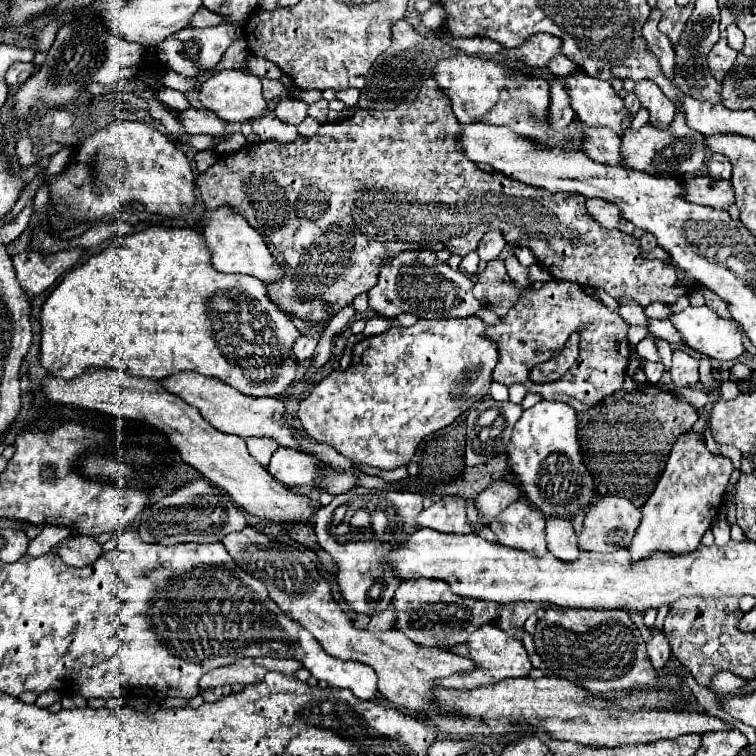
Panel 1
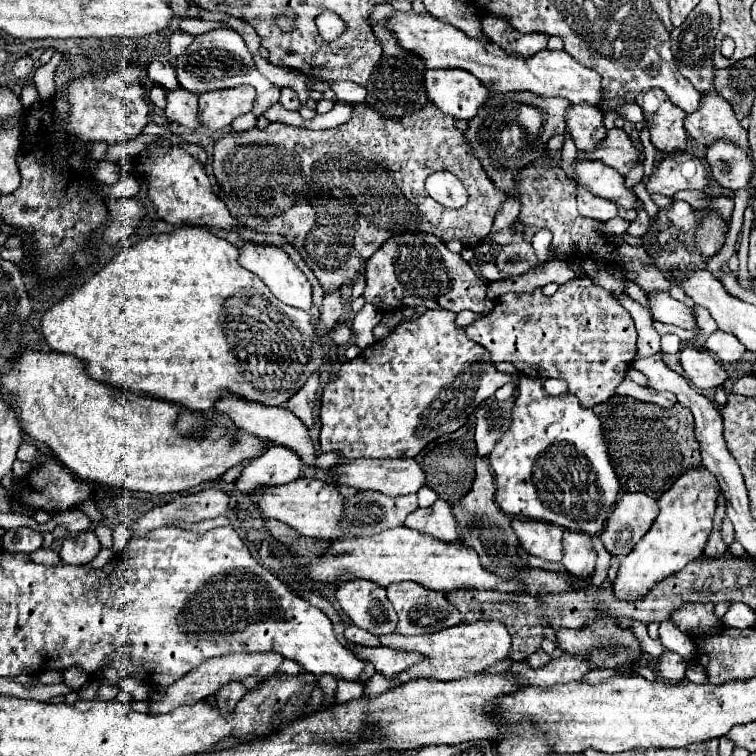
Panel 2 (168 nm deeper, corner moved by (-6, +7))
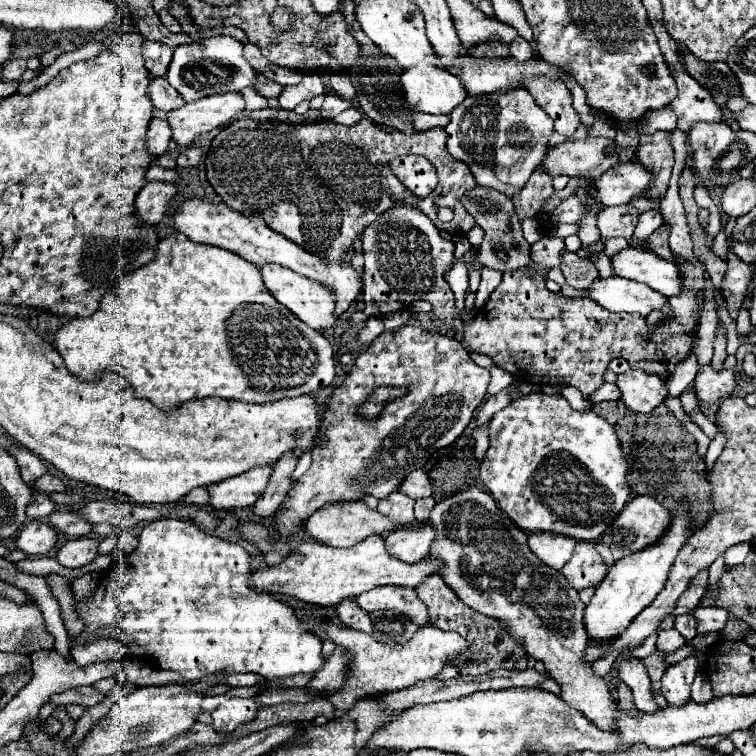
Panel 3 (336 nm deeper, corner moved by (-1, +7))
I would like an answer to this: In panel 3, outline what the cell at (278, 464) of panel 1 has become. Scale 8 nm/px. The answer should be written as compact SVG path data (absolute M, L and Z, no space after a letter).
M256 467L248 473L224 479L208 487L208 505L214 509L234 509L234 507L250 507L258 501L260 493L264 493L270 481L272 467Z

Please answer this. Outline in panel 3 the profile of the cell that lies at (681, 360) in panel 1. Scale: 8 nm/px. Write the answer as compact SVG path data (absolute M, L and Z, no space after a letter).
M708 365L696 377L696 397L708 405L714 405L724 397L730 397L734 389L736 389L734 371L728 371L728 369L712 371Z

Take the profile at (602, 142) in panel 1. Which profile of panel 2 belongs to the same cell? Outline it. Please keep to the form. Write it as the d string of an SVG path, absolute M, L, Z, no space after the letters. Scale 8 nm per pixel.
M569 105L567 131L573 135L579 151L597 149L607 137L603 113L593 105Z

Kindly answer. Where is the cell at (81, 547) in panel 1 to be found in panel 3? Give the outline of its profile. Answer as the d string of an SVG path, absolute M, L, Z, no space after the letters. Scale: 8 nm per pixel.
M80 537L60 547L56 561L66 569L78 569L94 561L96 551L98 551L98 541L94 537Z

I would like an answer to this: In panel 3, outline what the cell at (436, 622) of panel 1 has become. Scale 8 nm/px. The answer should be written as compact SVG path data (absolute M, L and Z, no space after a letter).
M376 587L368 593L354 597L354 603L364 611L400 611L410 615L416 625L428 625L428 611L416 597L414 589Z

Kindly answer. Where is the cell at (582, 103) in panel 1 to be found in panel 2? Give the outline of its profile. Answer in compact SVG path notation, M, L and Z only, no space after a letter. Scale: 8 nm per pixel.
M395 11L387 27L395 31L401 47L423 57L427 67L467 69L469 73L475 73L479 81L489 85L489 89L495 93L531 91L539 97L565 97L571 103L589 103L589 105L597 105L603 99L601 75L585 65L579 65L565 51L545 49L527 59L509 55L495 43L481 43L465 35L461 29L435 19L433 15L417 15L415 11L409 13Z

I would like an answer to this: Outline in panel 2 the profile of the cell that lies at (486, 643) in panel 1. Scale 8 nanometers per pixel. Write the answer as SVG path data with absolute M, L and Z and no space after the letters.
M475 621L469 625L449 627L441 633L427 633L427 635L417 635L417 637L383 635L381 645L393 647L393 649L419 651L419 653L427 655L427 659L421 665L413 665L405 670L410 679L423 677L453 681L453 679L459 679L461 675L483 673L491 665L507 659L509 651L511 651L511 635L507 633L505 625L499 621Z

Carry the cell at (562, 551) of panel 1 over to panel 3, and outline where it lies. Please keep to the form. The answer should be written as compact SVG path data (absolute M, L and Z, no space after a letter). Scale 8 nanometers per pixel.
M578 541L574 555L568 565L564 565L562 573L574 589L582 591L586 587L596 587L606 577L608 565L598 555L594 543Z

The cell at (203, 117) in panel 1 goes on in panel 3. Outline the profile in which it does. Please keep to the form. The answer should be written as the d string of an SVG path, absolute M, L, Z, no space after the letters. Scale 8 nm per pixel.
M154 77L150 81L148 97L150 97L150 101L154 103L156 109L166 111L166 113L184 103L184 99L176 93L176 89L172 89L172 85L164 77Z

